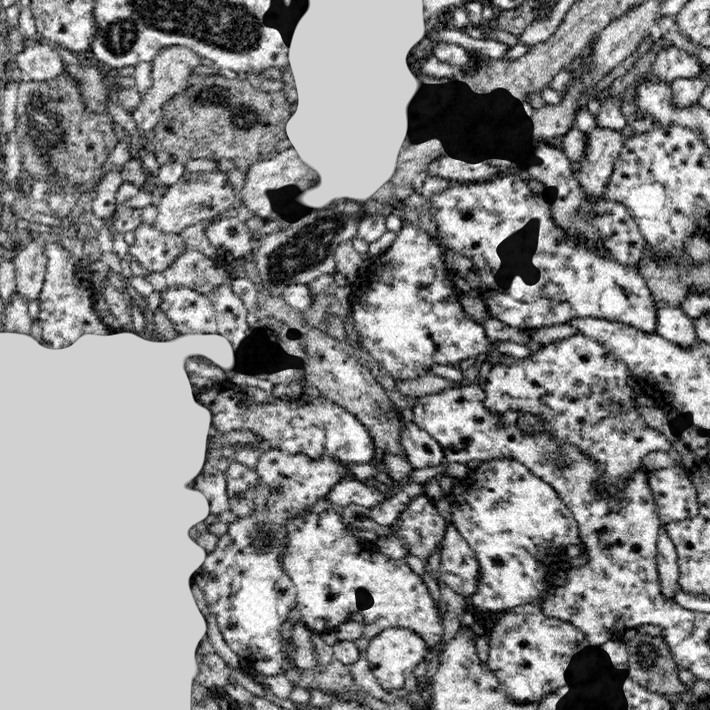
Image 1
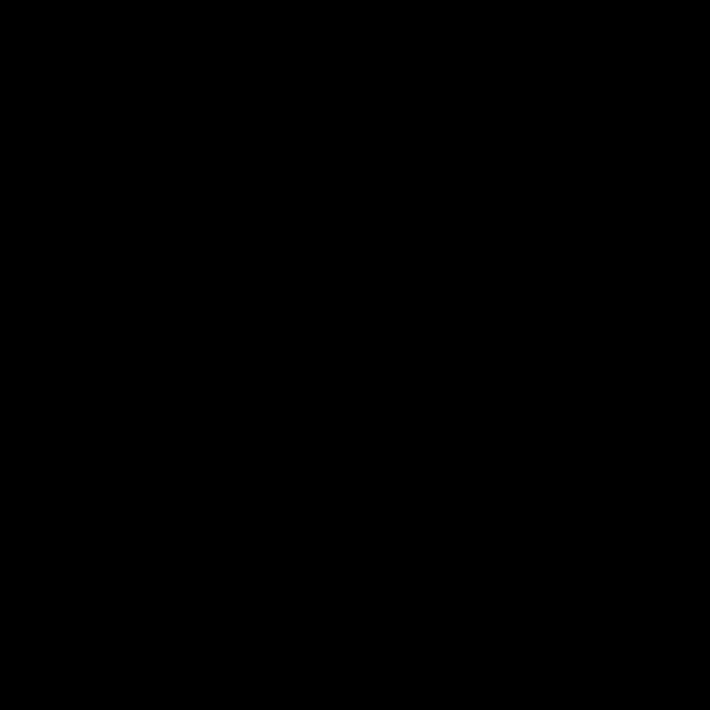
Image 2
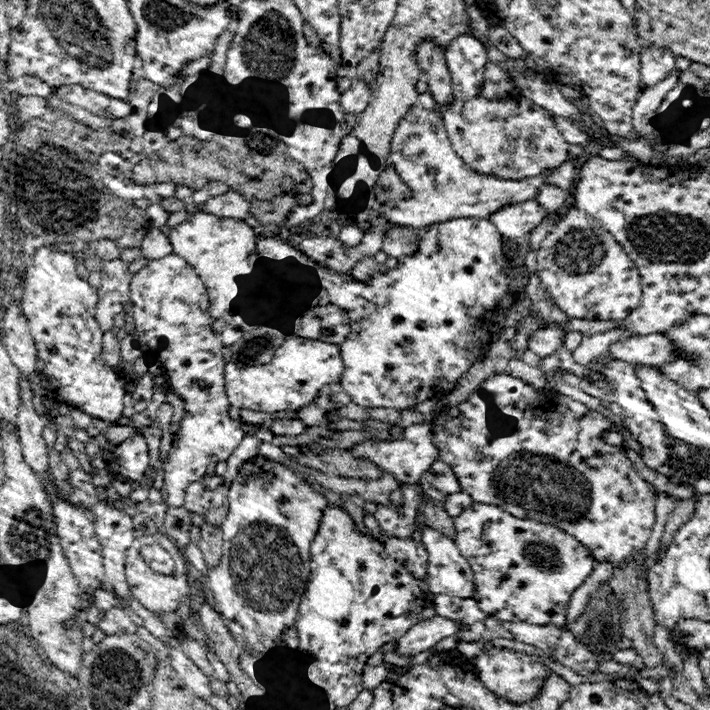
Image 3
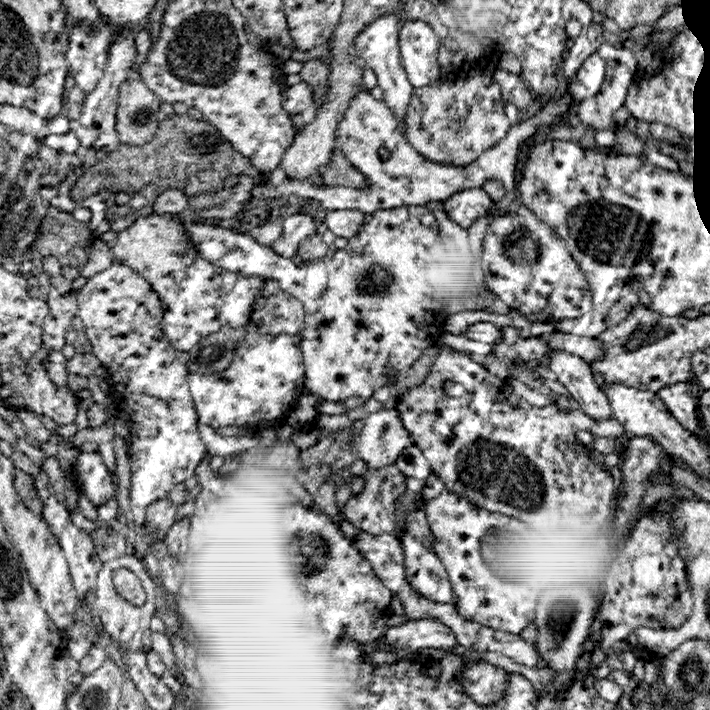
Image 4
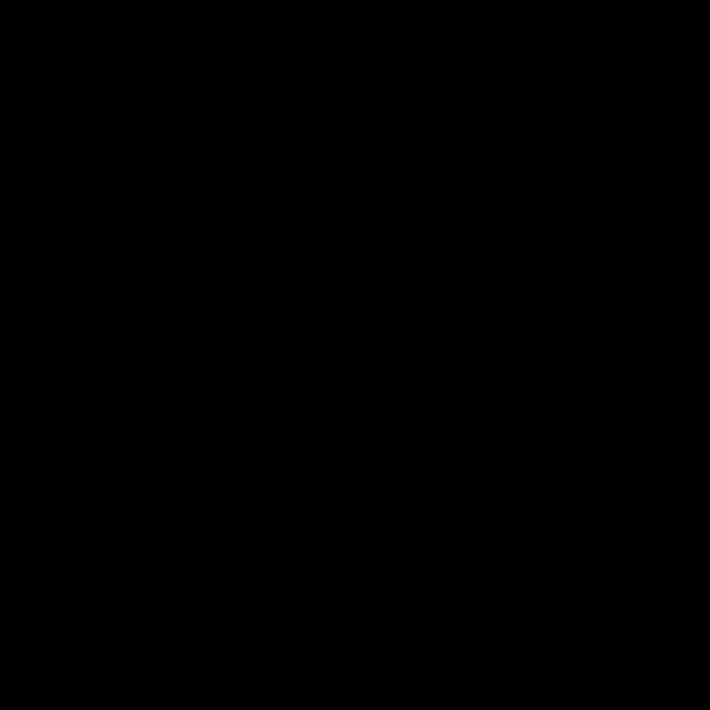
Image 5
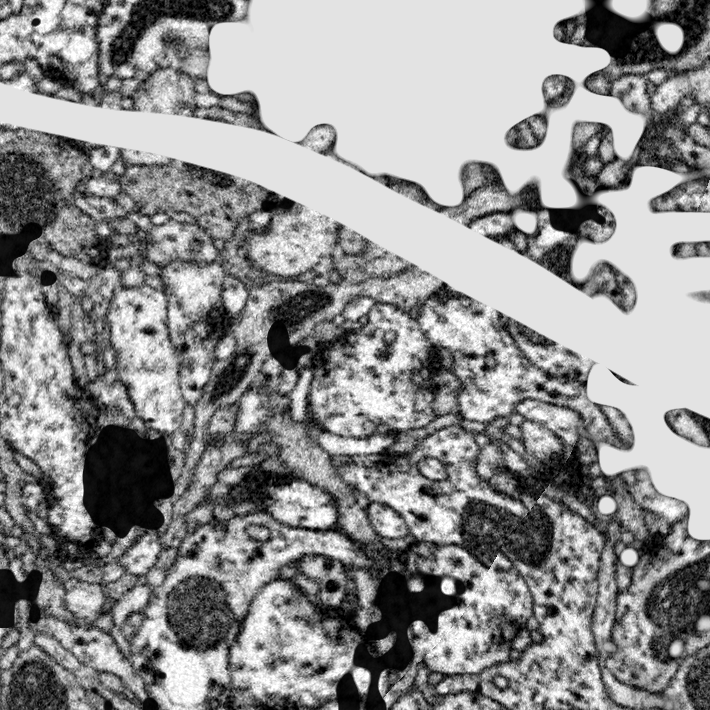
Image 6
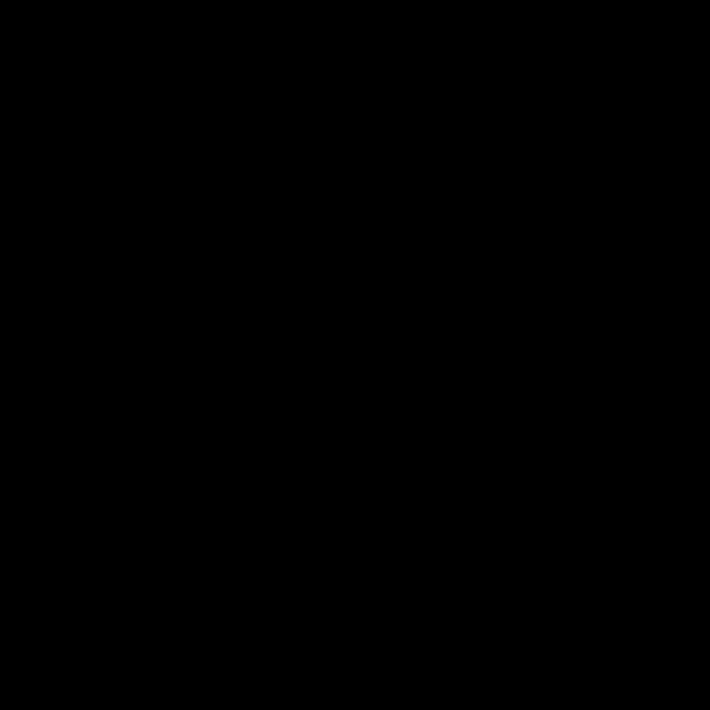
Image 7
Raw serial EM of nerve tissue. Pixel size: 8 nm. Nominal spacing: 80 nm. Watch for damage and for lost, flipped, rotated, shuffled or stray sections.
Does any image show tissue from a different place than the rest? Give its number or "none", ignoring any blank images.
none

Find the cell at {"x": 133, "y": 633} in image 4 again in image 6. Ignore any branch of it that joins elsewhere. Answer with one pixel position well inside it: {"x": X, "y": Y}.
{"x": 85, "y": 599}

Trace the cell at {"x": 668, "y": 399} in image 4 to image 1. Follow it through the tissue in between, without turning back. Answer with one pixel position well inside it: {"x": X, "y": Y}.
{"x": 672, "y": 324}

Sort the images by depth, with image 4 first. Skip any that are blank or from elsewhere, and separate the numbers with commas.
4, 3, 6, 1

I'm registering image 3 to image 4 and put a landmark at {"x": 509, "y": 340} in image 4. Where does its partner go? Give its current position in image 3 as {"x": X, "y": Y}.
{"x": 558, "y": 345}

